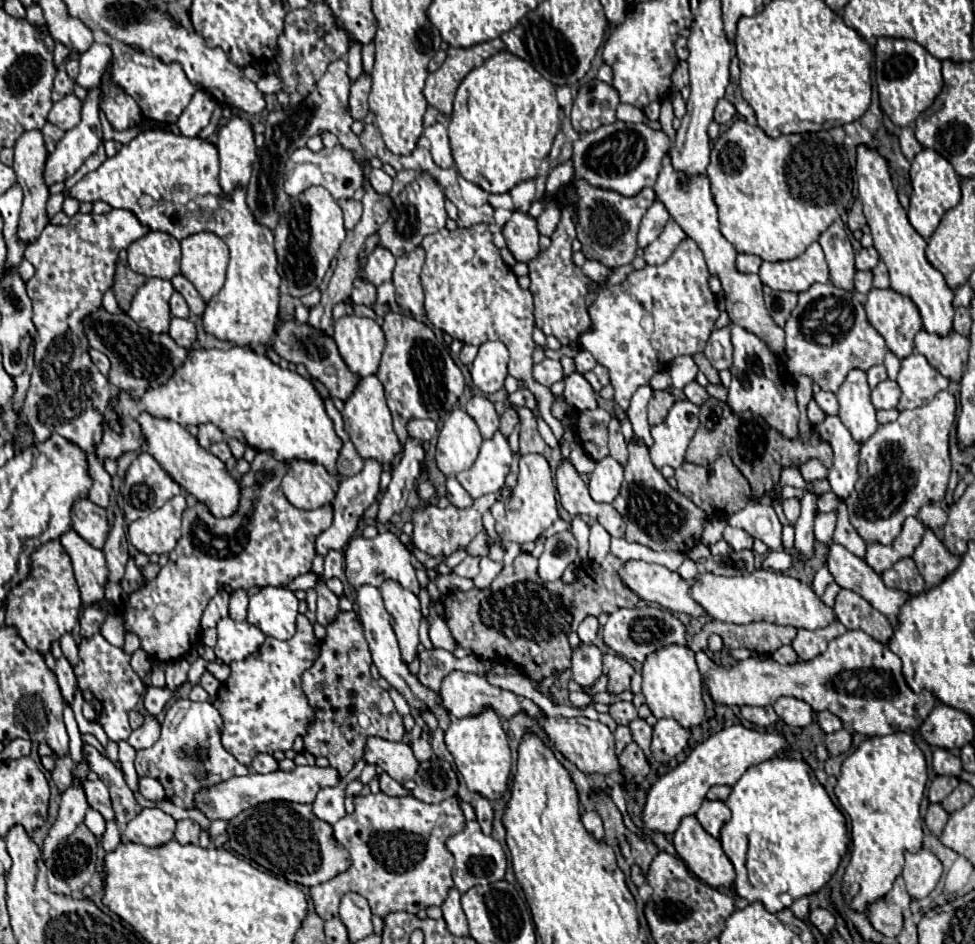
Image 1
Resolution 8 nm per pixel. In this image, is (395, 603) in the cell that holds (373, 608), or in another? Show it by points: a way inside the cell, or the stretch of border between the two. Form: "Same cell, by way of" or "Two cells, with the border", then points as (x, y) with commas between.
Two cells, with the border (379, 589), (385, 608), (390, 614), (390, 621), (397, 635), (403, 660), (408, 663)

